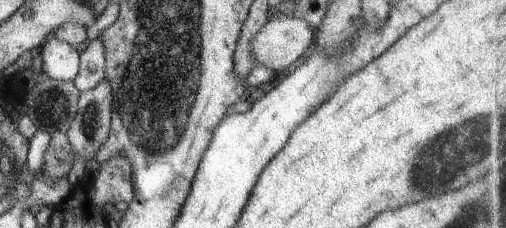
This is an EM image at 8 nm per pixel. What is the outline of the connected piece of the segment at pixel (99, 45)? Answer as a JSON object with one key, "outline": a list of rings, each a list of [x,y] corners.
{"outline":[[[93,39],[87,49],[81,53],[79,70],[73,79],[76,87],[81,91],[92,89],[105,77],[105,47],[103,41]]]}

